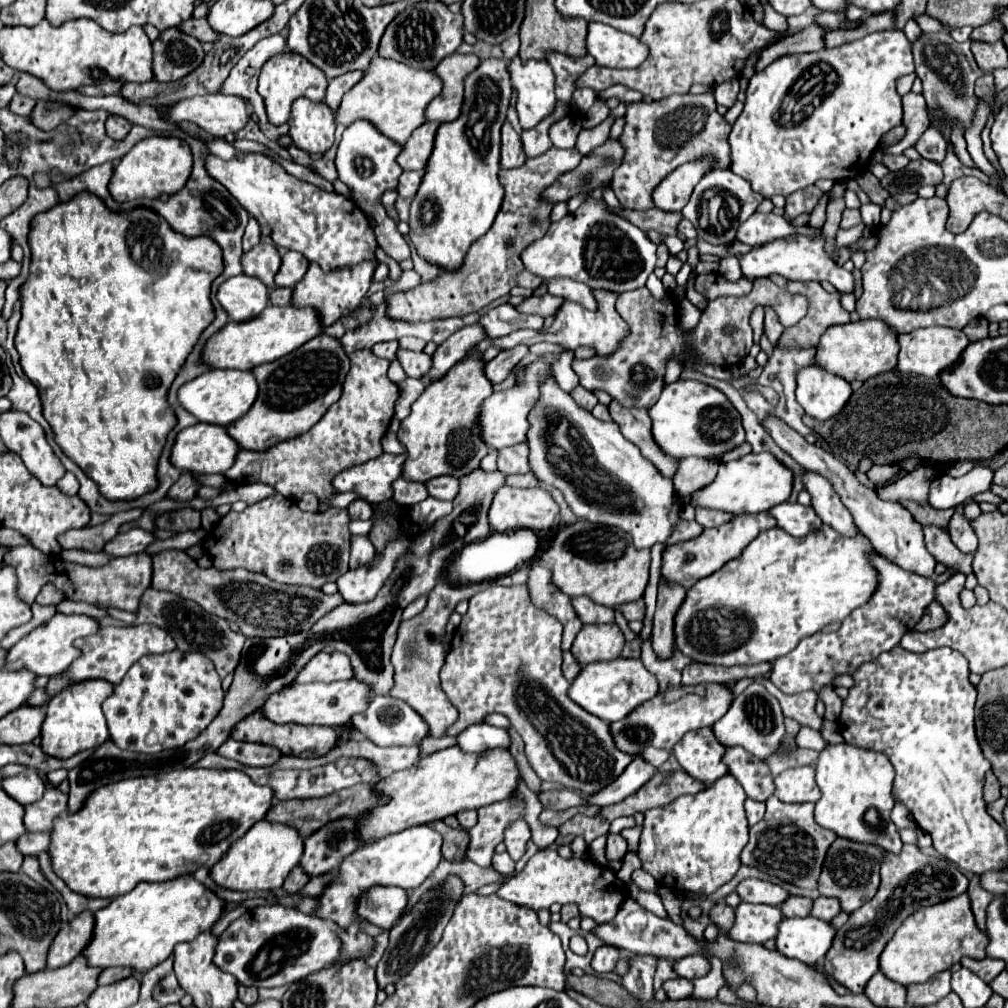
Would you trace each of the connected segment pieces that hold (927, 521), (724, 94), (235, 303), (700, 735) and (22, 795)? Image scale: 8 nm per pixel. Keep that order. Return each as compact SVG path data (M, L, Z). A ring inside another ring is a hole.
M910 500L900 501L899 503L904 505L922 526L936 525L948 529L948 523L954 514L954 508L937 510L927 503L922 505Z
M730 79L722 85L718 85L714 89L716 95L716 103L724 105L724 107L732 107L736 103L736 95L738 95L738 79Z
M242 273L224 281L216 297L232 321L248 321L268 305L268 287L260 279Z
M710 727L686 733L674 745L672 753L688 775L706 785L712 785L728 773L728 767L722 763L724 747L714 739Z
M28 769L20 775L14 775L14 777L6 777L2 781L2 789L22 805L28 805L28 803L42 799L42 795L46 791L42 779L32 769Z

